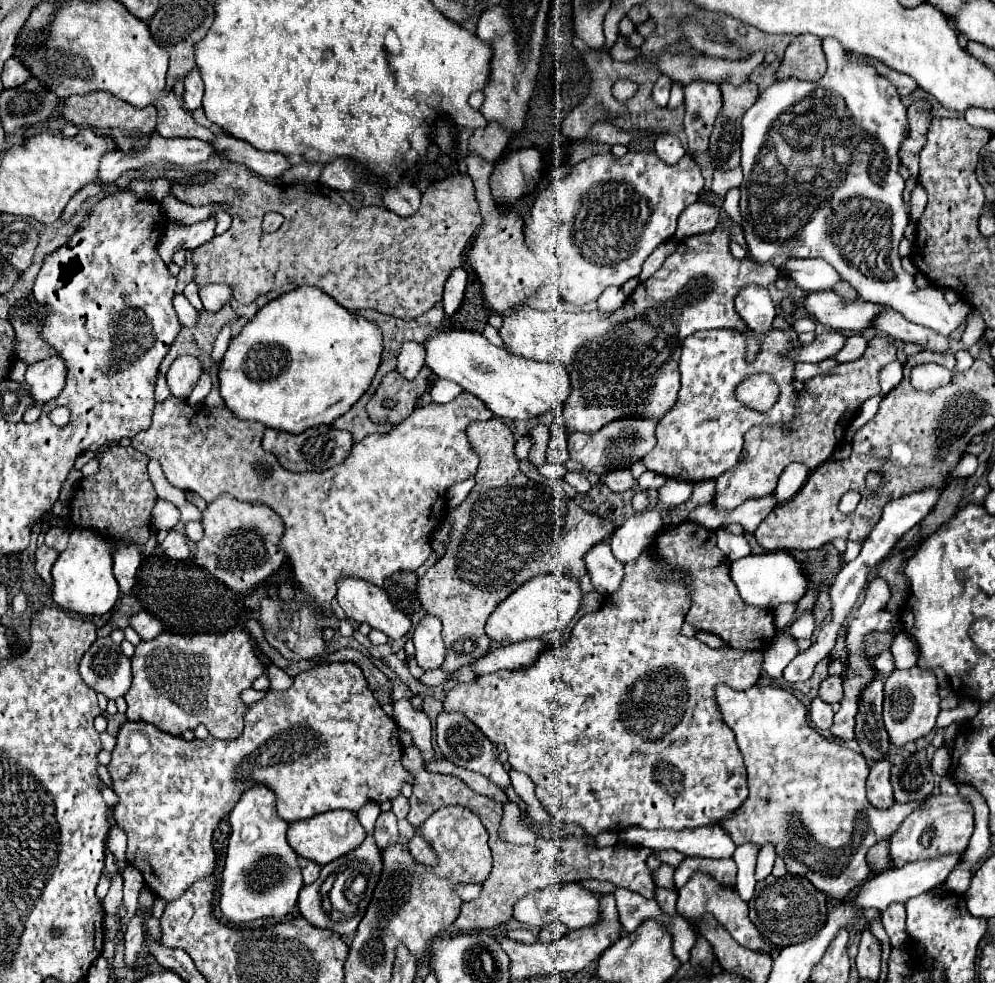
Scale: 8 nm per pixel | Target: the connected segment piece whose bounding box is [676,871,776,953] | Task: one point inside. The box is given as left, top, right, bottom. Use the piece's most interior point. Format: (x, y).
(702, 894)

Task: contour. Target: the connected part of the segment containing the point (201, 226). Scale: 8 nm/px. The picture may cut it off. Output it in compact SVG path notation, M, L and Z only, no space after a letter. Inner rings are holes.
M208 217L194 225L180 225L176 221L170 221L158 243L158 255L164 259L164 263L170 263L174 251L196 249L206 241L210 241L214 237L214 227L216 217Z

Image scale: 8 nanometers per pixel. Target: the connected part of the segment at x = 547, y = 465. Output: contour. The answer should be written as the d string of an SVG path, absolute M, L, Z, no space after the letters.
M544 461L544 463L538 467L538 473L544 475L546 479L550 479L550 481L564 481L566 467L564 467L564 465L550 463L550 461Z

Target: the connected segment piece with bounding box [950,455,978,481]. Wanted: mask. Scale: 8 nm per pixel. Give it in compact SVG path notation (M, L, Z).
M966 455L962 457L962 461L958 463L958 469L954 469L954 473L950 473L950 481L952 479L968 479L978 467L978 459L974 455Z

